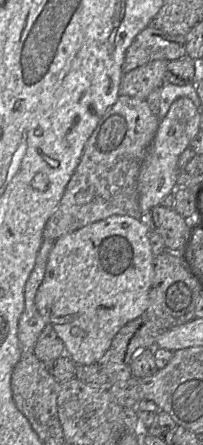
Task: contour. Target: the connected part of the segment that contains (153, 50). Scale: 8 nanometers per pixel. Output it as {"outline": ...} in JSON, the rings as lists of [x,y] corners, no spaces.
{"outline":[[[149,25],[126,50],[122,71],[124,74],[155,60],[173,61],[185,56],[185,36],[169,35]]]}

